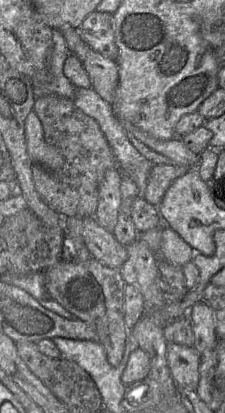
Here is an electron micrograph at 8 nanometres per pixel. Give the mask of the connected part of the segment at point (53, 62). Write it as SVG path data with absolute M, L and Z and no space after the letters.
M53 28L53 51L50 57L49 69L47 72L48 80L40 87L40 95L37 95L36 98L41 97L41 95L46 94L56 94L62 97L73 99L76 93L76 86L64 75L63 65L67 57L67 48L66 48L66 39L63 38L60 33L57 32L58 29Z

